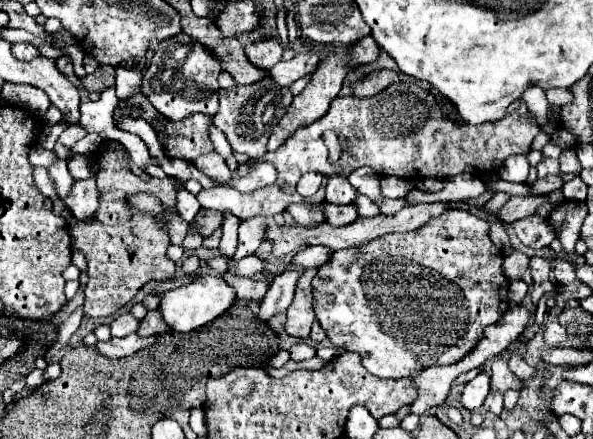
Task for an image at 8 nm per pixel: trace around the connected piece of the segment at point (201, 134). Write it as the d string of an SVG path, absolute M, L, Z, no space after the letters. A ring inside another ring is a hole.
M194 114L180 122L166 120L164 116L158 116L156 130L164 132L166 138L166 154L170 158L182 158L186 162L194 162L198 156L212 152L212 140L208 134L208 128L212 124L212 116L208 114Z

